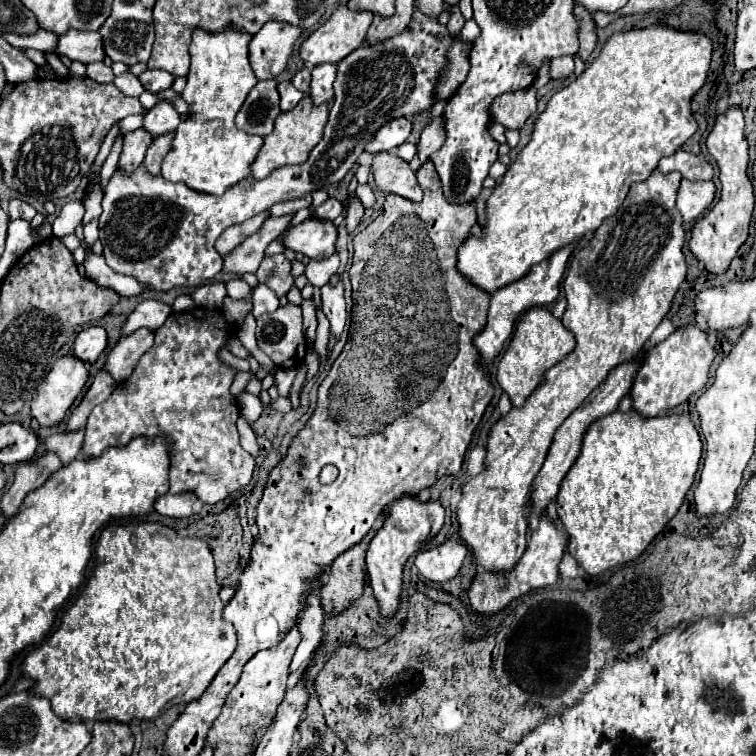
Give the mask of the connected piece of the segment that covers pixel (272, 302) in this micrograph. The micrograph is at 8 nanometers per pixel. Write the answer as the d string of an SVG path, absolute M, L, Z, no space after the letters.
M259 283L253 289L253 315L263 315L269 313L269 309L277 309L277 307L279 307L277 293L273 293L273 289L269 289L267 285Z

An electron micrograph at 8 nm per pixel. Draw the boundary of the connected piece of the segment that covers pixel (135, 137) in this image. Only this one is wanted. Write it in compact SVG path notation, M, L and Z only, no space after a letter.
M145 129L125 133L125 145L123 145L123 153L119 159L119 167L127 173L135 171L141 165L141 161L145 159L145 153L151 143L153 143L153 137L149 137Z

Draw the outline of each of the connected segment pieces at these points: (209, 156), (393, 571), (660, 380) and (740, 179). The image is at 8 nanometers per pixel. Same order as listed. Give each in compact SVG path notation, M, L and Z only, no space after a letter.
M187 117L177 127L171 151L163 159L161 175L167 181L179 183L183 181L195 191L211 193L211 195L223 195L231 185L251 175L251 165L261 151L263 137L249 135L237 127L227 129L223 121L205 121Z
M403 495L401 499L393 501L389 507L389 515L383 523L383 527L377 531L373 541L369 543L367 555L365 555L365 567L367 577L373 587L373 593L377 597L379 609L383 617L391 617L399 607L399 593L403 583L403 565L405 561L421 549L423 541L433 539L445 521L445 509L439 501L419 501L415 495Z
M693 325L675 329L675 333L671 333L663 343L655 345L647 353L643 367L637 371L629 393L633 401L633 411L649 419L653 415L663 415L669 409L687 401L693 393L703 389L703 385L707 383L713 357L715 357L715 347L709 343L705 331Z
M729 107L723 115L717 115L715 127L707 137L707 149L715 157L719 165L719 179L721 179L721 197L709 209L705 217L701 217L695 227L691 229L689 249L693 255L705 263L707 271L711 273L725 273L731 259L735 257L737 249L745 243L749 235L751 213L755 207L753 185L747 177L747 139L745 139L745 121L741 107Z

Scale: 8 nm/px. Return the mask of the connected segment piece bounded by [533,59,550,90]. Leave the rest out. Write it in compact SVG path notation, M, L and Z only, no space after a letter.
M545 59L543 62L543 65L538 71L538 75L535 79L533 86L538 90L545 86L550 81L550 75L549 75L549 68L550 68L550 60Z

